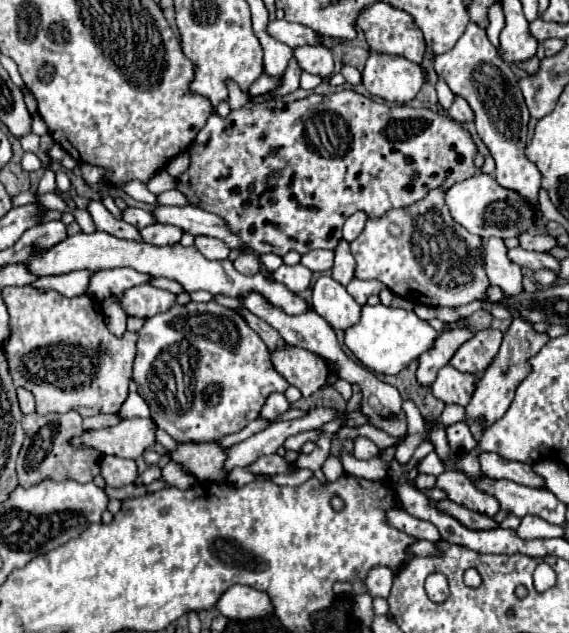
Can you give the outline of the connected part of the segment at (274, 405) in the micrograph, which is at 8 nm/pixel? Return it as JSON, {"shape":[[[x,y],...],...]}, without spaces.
{"shape":[[[274,392],[274,394],[268,396],[268,400],[266,400],[266,404],[264,404],[262,412],[260,412],[260,418],[268,418],[268,420],[272,420],[272,418],[276,418],[278,414],[284,414],[288,408],[290,408],[290,404],[288,404],[286,396]]]}

